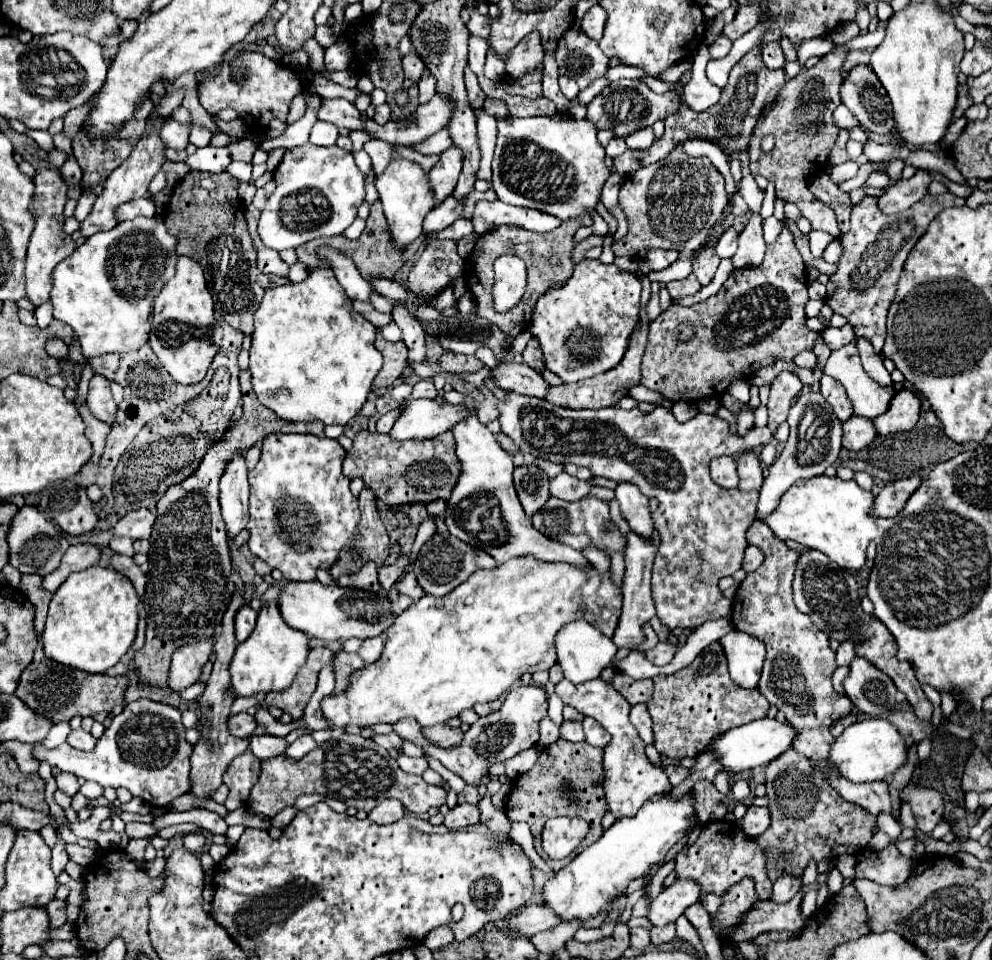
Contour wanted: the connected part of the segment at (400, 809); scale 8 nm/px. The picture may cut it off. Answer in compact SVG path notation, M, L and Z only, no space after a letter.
M389 799L389 801L383 801L381 805L377 805L369 813L369 819L375 821L375 823L379 823L379 825L387 825L387 823L399 821L403 815L405 815L405 807L401 805L401 801Z

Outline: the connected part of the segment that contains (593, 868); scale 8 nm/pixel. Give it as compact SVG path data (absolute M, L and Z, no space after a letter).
M669 793L649 799L635 817L615 821L613 827L609 827L601 839L595 841L595 845L583 849L567 867L557 871L543 885L543 901L555 909L563 921L589 919L597 915L605 903L627 891L631 879L647 875L649 869L663 859L673 843L687 833L693 813L695 809L691 793L679 801L673 801Z

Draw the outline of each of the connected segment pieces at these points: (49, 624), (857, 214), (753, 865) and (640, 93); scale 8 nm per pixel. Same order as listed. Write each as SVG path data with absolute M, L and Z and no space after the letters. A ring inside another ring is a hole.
M93 565L85 571L71 573L67 581L55 591L49 605L49 615L47 615L45 631L43 631L45 655L61 665L73 665L75 669L81 669L87 673L105 673L109 667L119 663L119 659L129 651L129 647L135 641L137 619L139 619L137 603L139 603L139 597L133 583L111 567Z
M953 193L945 195L925 195L919 203L909 207L907 211L885 215L877 207L877 197L867 195L859 205L853 207L851 213L851 231L841 235L843 255L837 263L837 273L829 277L827 283L827 303L835 313L843 315L849 323L853 323L857 337L867 337L877 351L881 351L885 341L885 319L891 301L895 299L897 281L903 269L903 263L919 241L919 237L927 231L929 223L945 209L953 205L965 205L965 199L955 197Z
M709 821L701 827L701 833L693 845L683 847L675 857L675 869L679 879L693 879L701 885L701 897L707 893L713 895L725 895L735 883L741 879L753 879L755 881L755 893L761 901L771 897L773 883L767 875L767 857L765 849L745 835L741 827L735 821Z
M619 79L611 83L607 89L603 89L601 95L597 95L589 103L587 117L597 125L597 129L611 129L617 137L627 137L629 133L649 127L659 119L665 119L667 115L675 113L679 109L679 97L673 91L667 93L653 93L643 81L635 79Z

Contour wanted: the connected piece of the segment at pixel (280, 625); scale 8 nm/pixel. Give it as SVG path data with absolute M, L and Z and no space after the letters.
M277 599L263 603L253 633L243 643L239 643L239 647L235 651L235 657L233 657L229 669L231 669L231 677L233 677L233 691L239 697L249 697L259 691L287 689L307 659L309 635L289 627L283 621L277 605L279 605Z

